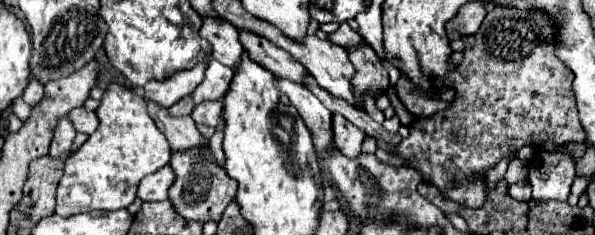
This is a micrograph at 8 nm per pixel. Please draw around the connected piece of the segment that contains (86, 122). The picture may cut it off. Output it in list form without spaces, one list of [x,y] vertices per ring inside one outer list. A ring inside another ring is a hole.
[[[84,106],[74,108],[68,116],[70,116],[70,120],[74,122],[76,132],[92,134],[92,132],[98,128],[98,116],[96,116],[96,112],[88,112]]]

